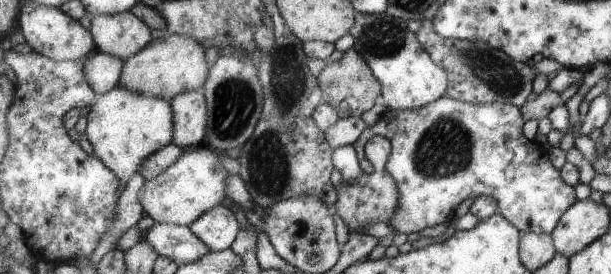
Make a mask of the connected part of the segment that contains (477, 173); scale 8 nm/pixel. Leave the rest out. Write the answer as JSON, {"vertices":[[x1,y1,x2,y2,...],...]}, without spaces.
{"vertices":[[443,96,419,109,387,109,375,124,368,126,354,146,361,167,365,173,372,174,375,169,365,155,365,145,375,135,385,137,391,143,392,150,385,169,397,180,401,197,399,212,389,219,388,225,396,230,396,233,409,235,419,233,427,227,435,227,439,223,450,223,455,209,467,197,475,199,491,196,498,201,499,213,513,222,523,234,529,232,551,234,565,212,578,201,574,187,567,185,561,177,561,170,553,167,549,150,542,149,533,139,525,137,523,133,525,121,524,113,516,105,501,102,472,104]]}

